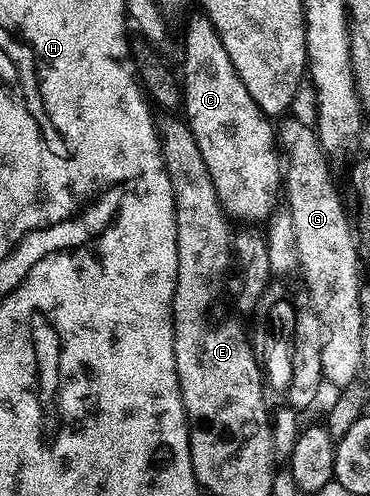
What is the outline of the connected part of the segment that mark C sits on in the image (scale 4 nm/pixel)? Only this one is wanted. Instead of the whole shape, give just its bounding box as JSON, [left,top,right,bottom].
[180,16,284,224]

